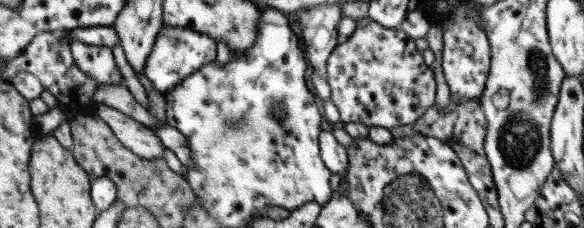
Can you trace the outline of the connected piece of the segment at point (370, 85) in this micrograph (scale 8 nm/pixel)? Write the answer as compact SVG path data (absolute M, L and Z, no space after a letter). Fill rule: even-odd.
M366 16L356 21L356 29L347 42L338 44L326 64L330 99L335 103L343 123L359 123L367 128L381 127L389 132L396 127L416 123L436 102L436 80L415 41L401 28L385 28Z

